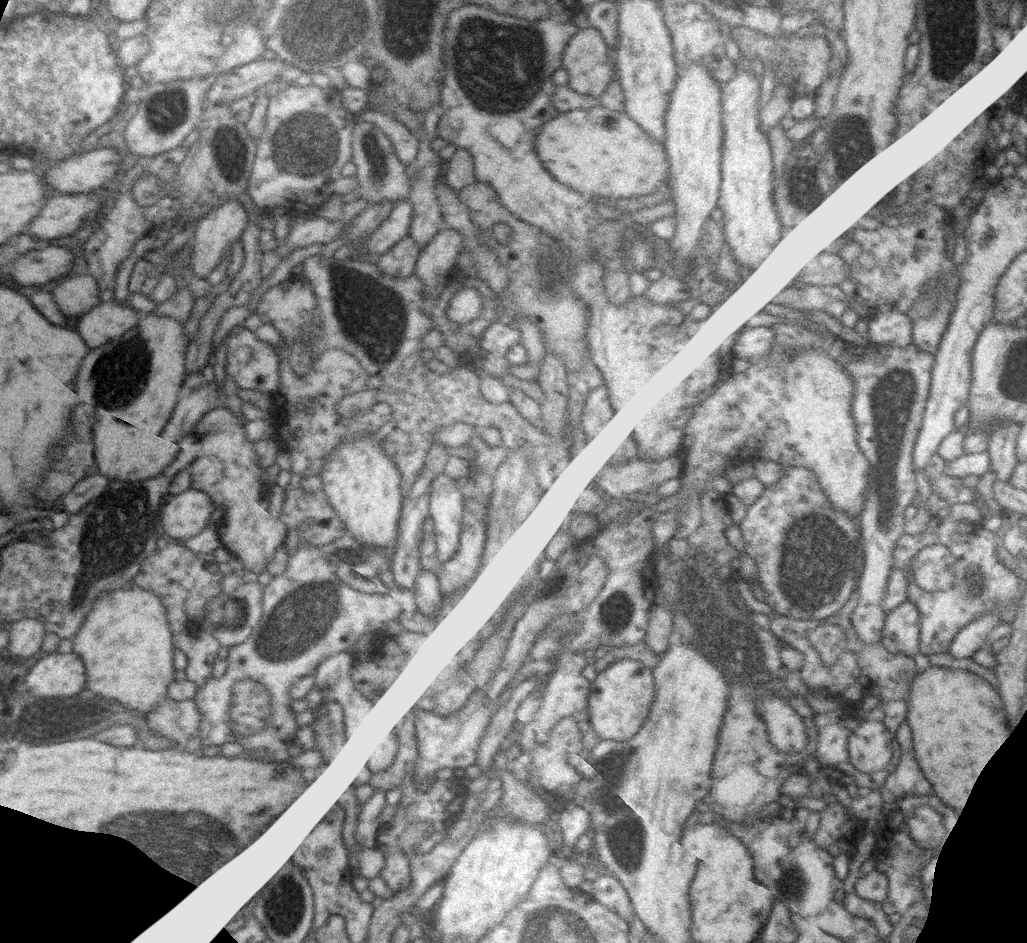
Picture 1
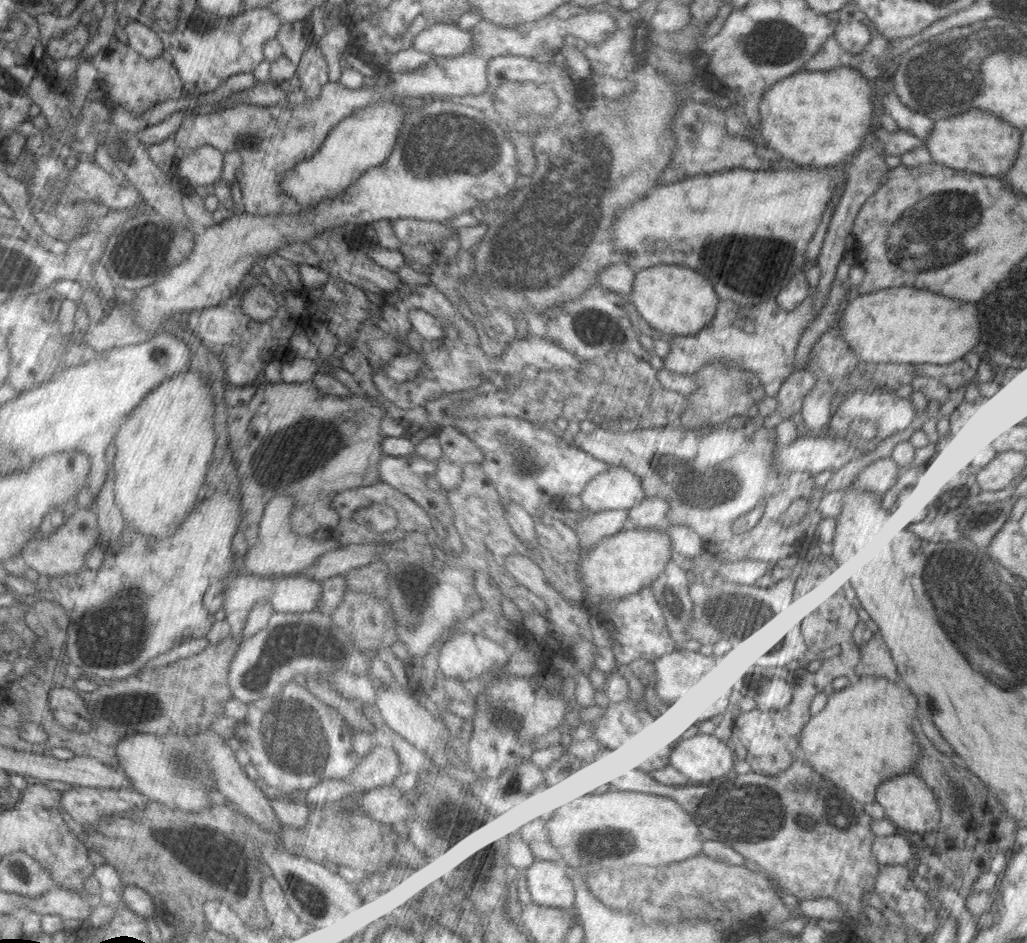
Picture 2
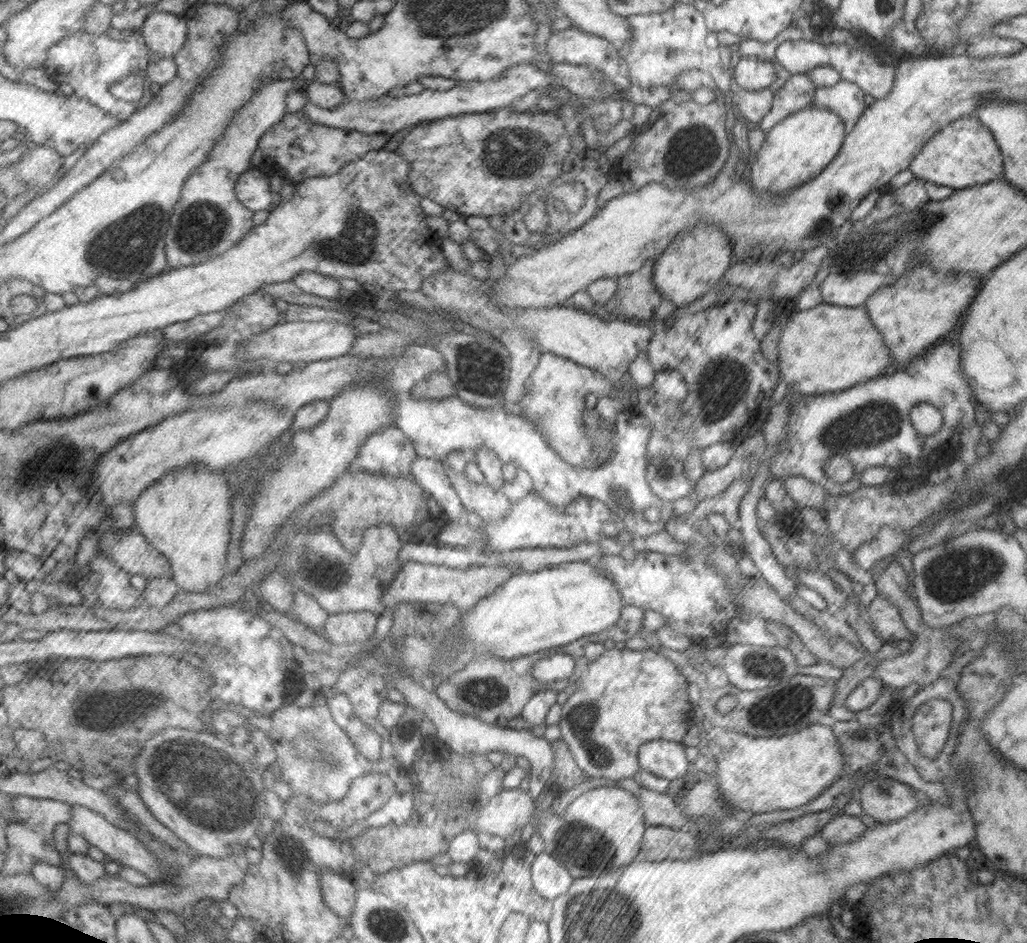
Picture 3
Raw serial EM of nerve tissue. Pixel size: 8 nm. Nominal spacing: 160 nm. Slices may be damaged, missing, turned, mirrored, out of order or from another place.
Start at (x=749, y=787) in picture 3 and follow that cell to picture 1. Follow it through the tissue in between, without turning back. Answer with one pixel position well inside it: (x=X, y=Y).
(x=124, y=641)

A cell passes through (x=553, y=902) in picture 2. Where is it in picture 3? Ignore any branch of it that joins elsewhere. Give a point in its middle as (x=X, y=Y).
(x=548, y=876)

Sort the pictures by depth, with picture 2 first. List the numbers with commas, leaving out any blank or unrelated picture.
2, 1, 3

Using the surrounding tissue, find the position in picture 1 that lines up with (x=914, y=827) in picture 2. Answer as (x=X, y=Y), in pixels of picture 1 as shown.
(x=34, y=666)

